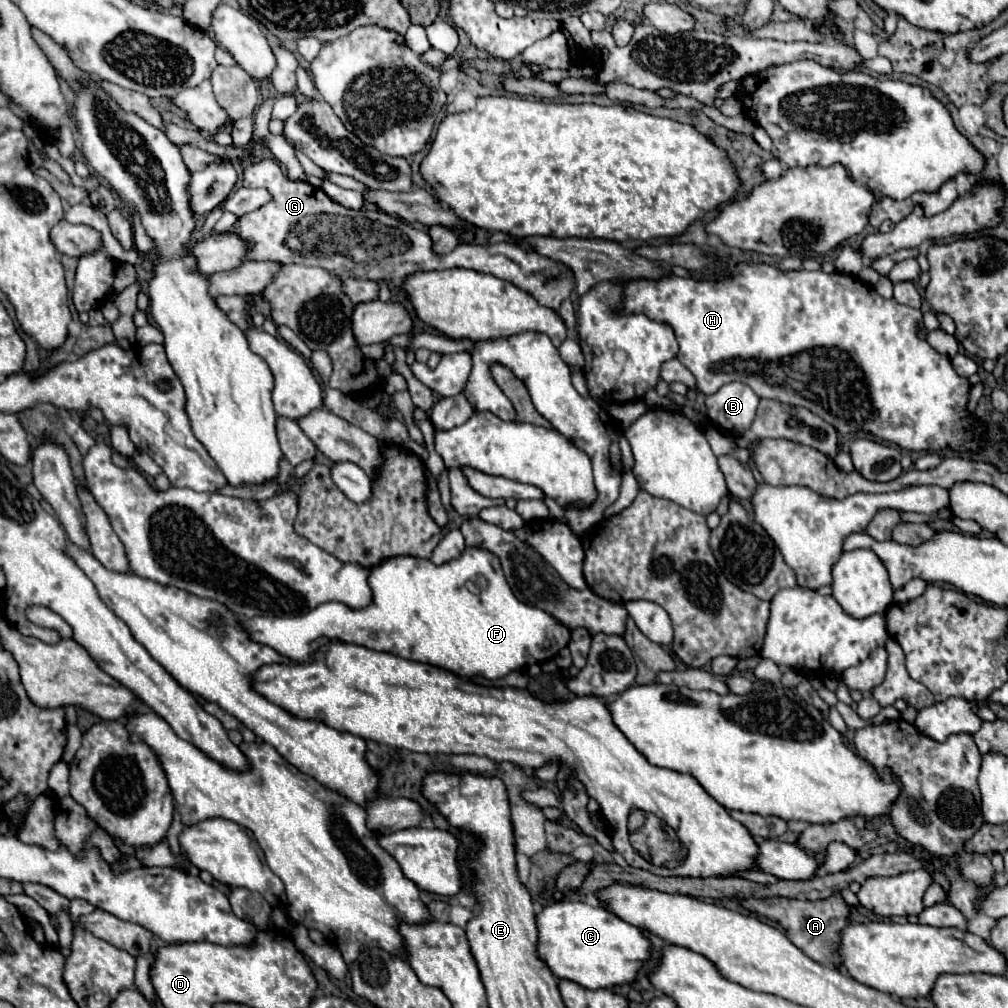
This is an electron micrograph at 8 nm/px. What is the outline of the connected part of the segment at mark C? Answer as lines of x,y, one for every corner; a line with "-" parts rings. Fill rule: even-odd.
562,900
548,904
536,916
536,926
538,956
546,962
548,970
556,978
572,980
590,990
632,982
650,954
650,942
640,928
616,918
604,908
594,908
584,902

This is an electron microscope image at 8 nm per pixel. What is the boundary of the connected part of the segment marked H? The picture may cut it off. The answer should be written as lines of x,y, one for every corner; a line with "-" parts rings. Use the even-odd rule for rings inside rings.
740,264
730,280
692,280
678,276
668,276
658,282
630,280
624,284
624,312
642,312
674,328
680,344
678,360
692,370
696,388
702,394
714,394
722,384
738,380
748,384
760,398
808,408
812,414
830,422
840,434
864,430
914,452
944,446
976,450
980,446
976,436
980,426
976,426
966,410
970,384
956,374
948,356
938,354
918,336
922,312
894,298
882,298
856,276
840,272
826,274
820,270
792,270
784,274
768,264
-
796,358
798,376
794,370
792,390
792,360

